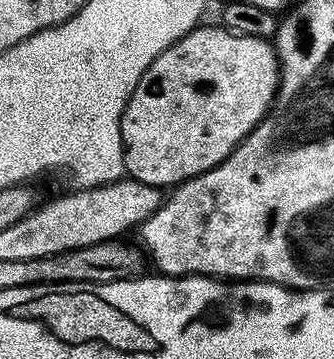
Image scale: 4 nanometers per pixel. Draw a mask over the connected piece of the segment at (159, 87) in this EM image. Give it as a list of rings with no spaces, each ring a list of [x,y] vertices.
[[[219,24],[196,26],[184,38],[177,40],[169,48],[165,48],[165,52],[161,52],[161,56],[157,56],[157,60],[153,60],[153,64],[149,64],[149,68],[145,68],[141,80],[137,80],[137,88],[131,93],[125,104],[125,112],[121,116],[121,140],[123,141],[123,169],[126,177],[156,188],[164,188],[163,186],[174,188],[181,182],[187,182],[190,178],[196,178],[198,174],[212,170],[217,164],[221,164],[221,160],[229,157],[233,148],[237,148],[237,144],[241,144],[241,140],[245,140],[245,136],[249,136],[251,129],[266,116],[278,90],[279,55],[276,54],[274,45],[268,39],[235,34]]]

